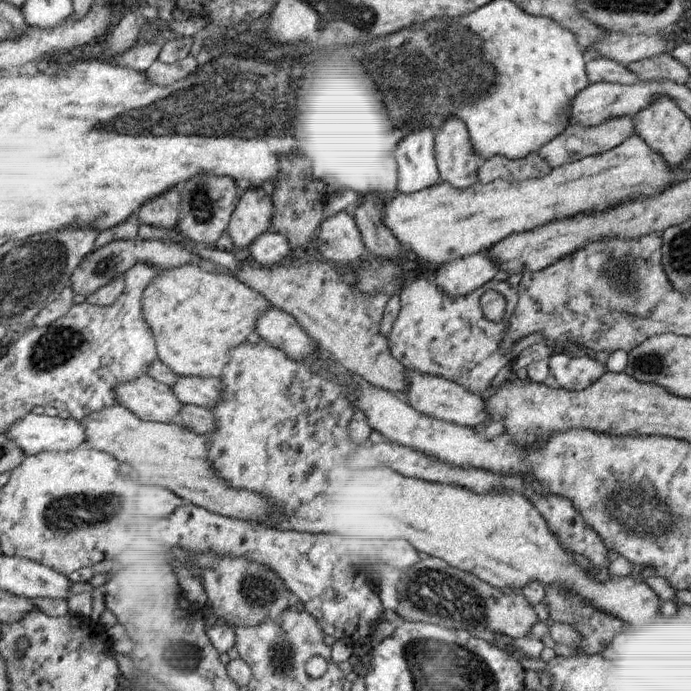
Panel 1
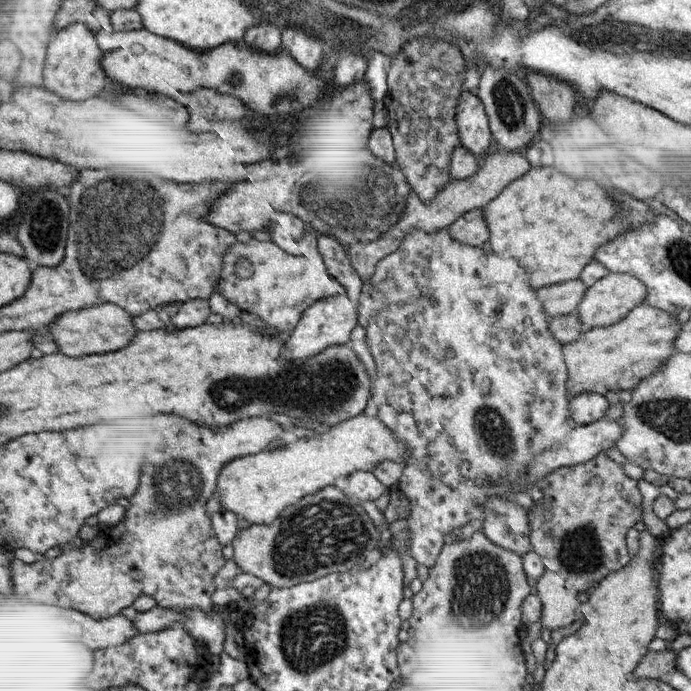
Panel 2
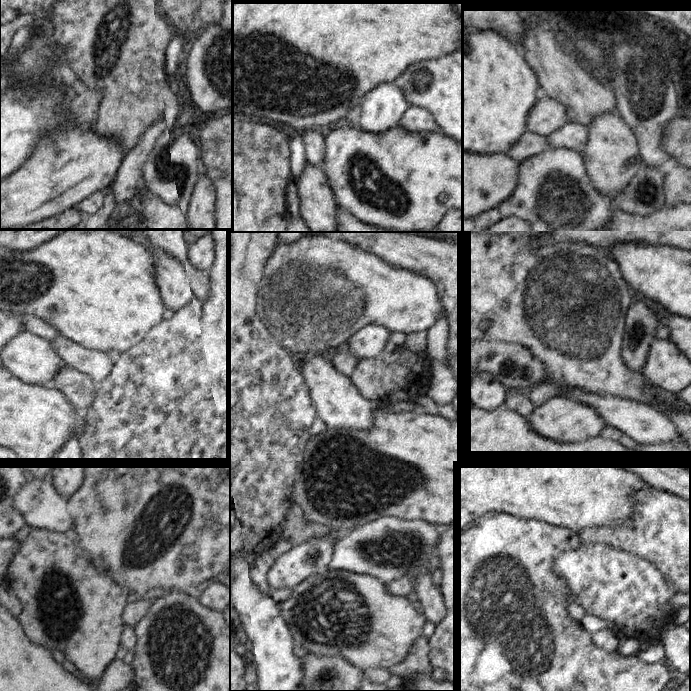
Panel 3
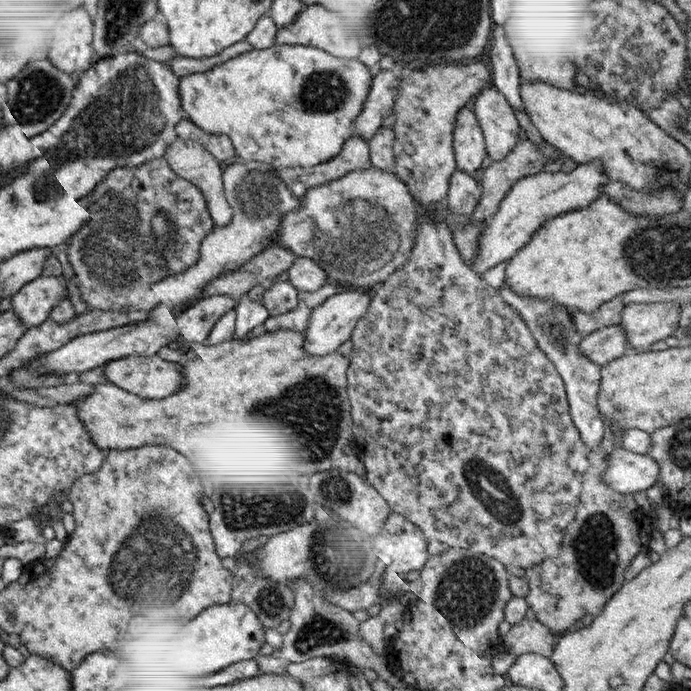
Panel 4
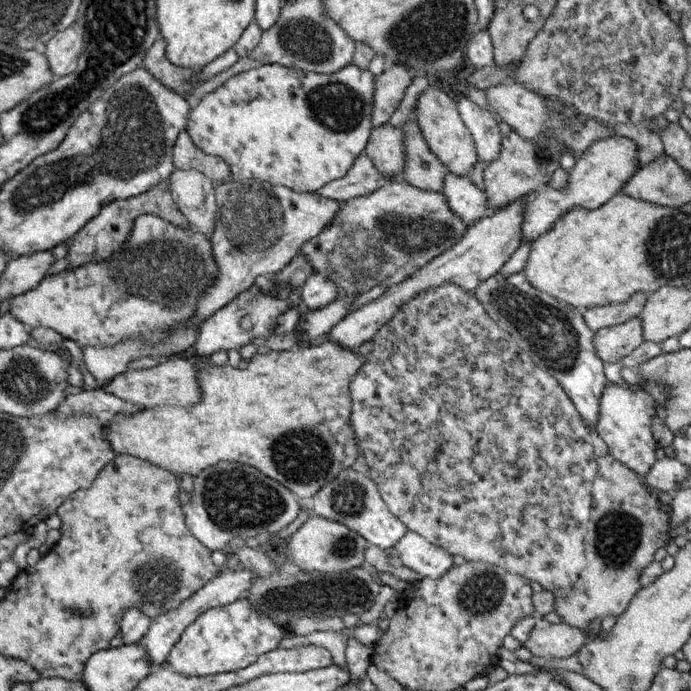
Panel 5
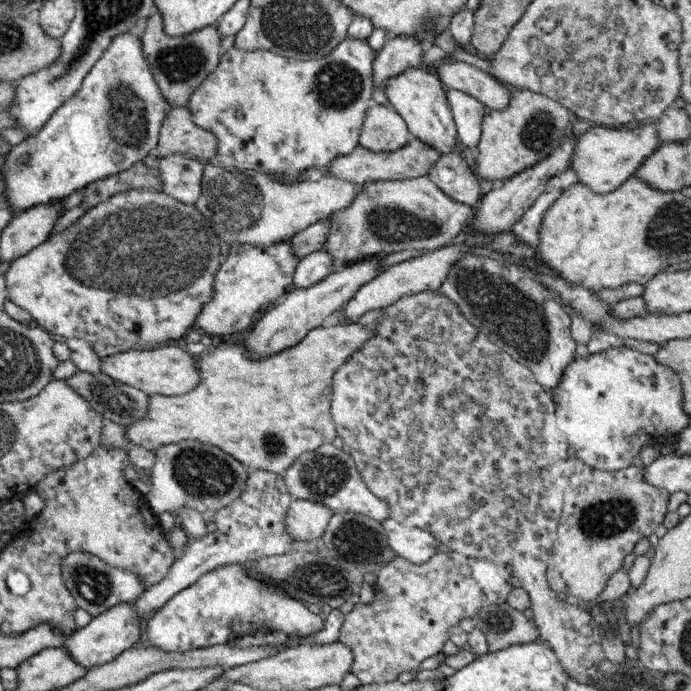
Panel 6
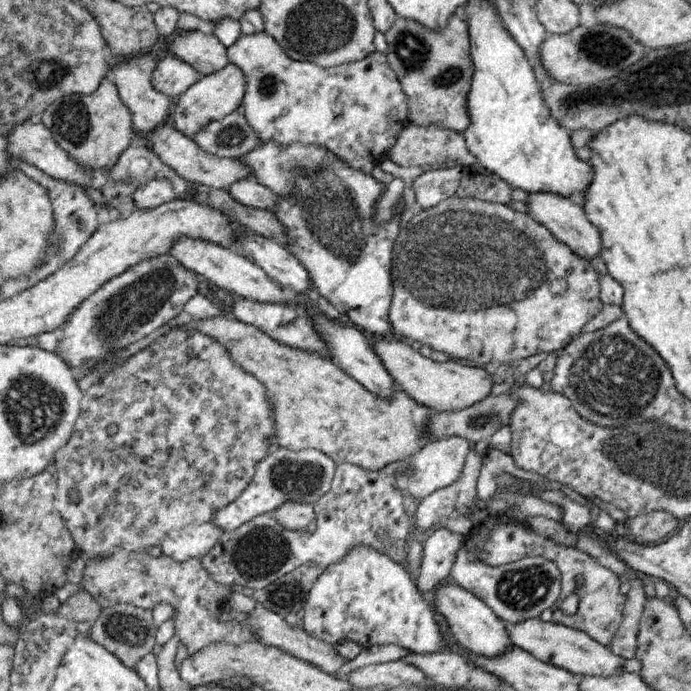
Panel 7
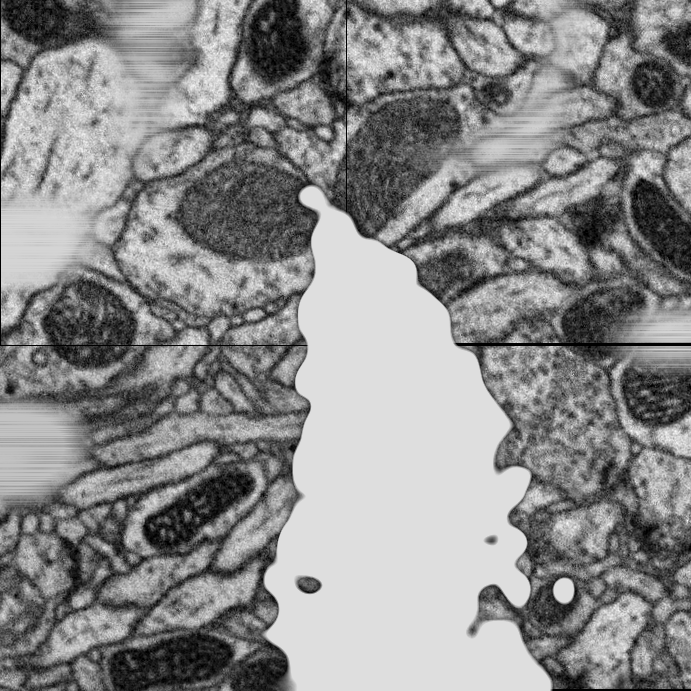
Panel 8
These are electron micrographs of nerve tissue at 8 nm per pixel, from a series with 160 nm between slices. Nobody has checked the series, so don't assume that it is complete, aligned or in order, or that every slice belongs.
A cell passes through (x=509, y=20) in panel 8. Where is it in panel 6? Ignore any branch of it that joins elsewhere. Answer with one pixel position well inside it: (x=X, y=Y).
(x=460, y=76)

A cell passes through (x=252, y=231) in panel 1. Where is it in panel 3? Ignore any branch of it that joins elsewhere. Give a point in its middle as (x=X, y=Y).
(x=202, y=207)

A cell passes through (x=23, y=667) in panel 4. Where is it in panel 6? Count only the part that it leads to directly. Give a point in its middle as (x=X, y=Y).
(x=50, y=670)

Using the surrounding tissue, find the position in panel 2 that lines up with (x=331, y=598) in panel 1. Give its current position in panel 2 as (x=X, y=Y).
(x=423, y=536)

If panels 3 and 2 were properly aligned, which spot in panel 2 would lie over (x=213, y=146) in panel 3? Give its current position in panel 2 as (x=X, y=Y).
(x=469, y=52)

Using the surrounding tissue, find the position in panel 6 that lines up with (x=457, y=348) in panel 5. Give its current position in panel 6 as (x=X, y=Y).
(x=429, y=338)

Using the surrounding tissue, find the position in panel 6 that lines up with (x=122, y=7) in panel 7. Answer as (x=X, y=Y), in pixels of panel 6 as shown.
(x=503, y=0)

